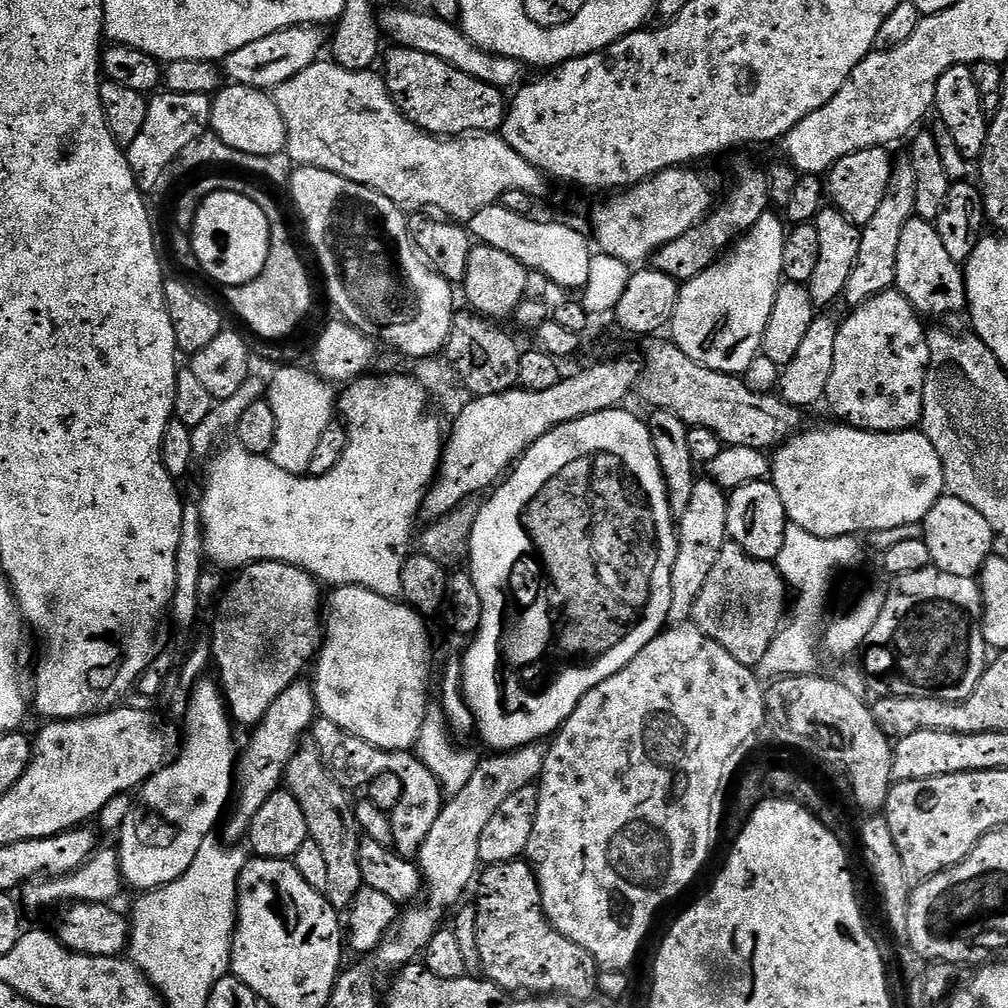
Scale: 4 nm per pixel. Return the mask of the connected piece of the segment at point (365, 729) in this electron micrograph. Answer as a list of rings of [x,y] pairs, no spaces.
[[[340,586],[333,592],[336,593],[326,600],[326,631],[322,636],[323,719],[387,752],[415,749],[418,730],[422,730],[430,703],[428,683],[432,680],[432,640],[420,617],[423,615],[407,603],[391,600],[368,588]]]

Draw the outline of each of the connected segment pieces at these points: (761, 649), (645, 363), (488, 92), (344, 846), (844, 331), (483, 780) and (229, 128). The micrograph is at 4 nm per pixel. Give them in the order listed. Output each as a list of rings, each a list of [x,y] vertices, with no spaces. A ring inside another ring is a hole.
[[[725,542],[714,566],[710,566],[710,575],[706,578],[706,586],[702,586],[702,594],[698,594],[698,602],[694,602],[691,623],[697,624],[702,634],[714,638],[722,650],[734,654],[738,662],[756,666],[765,657],[770,642],[773,642],[785,623],[784,603],[788,600],[788,594],[790,595],[789,589],[773,561],[750,558],[742,546]]]
[[[652,338],[645,344],[648,345],[644,348],[638,396],[640,392],[649,409],[662,408],[678,414],[689,428],[714,430],[725,446],[733,444],[775,450],[805,427],[805,413],[781,400],[779,395],[756,392],[747,379],[710,370],[694,362],[694,358],[686,358],[671,339]]]
[[[392,46],[383,53],[382,75],[384,84],[391,94],[392,100],[400,108],[400,113],[414,126],[418,126],[431,136],[451,138],[466,136],[478,132],[499,133],[504,127],[506,115],[506,96],[501,89],[490,86],[478,78],[470,78],[470,74],[462,74],[450,62],[442,62],[442,58],[434,58],[434,54],[422,54],[422,50],[410,50],[399,46]]]
[[[298,754],[293,758],[286,773],[286,788],[296,795],[303,813],[306,814],[309,837],[318,842],[318,846],[322,846],[322,854],[326,857],[326,895],[329,902],[337,910],[351,909],[356,901],[356,895],[365,887],[365,883],[359,866],[362,833],[356,822],[354,800],[348,797],[351,796],[349,789],[329,771],[324,757],[319,754]]]
[[[889,290],[870,298],[864,304],[857,304],[851,309],[852,312],[845,320],[839,321],[840,329],[838,338],[834,338],[834,370],[830,370],[830,382],[828,383],[828,394],[826,404],[832,407],[832,412],[837,421],[846,423],[852,428],[861,428],[867,432],[906,432],[915,429],[920,422],[922,414],[922,402],[924,401],[924,383],[928,373],[930,362],[930,346],[928,345],[928,332],[924,328],[925,321],[922,319],[915,306],[906,299],[899,290]]]
[[[540,742],[527,744],[525,748],[513,748],[510,752],[488,755],[492,756],[485,760],[483,757],[477,763],[474,778],[470,778],[470,782],[466,782],[466,786],[462,786],[462,790],[458,790],[458,794],[440,809],[438,818],[432,821],[430,834],[426,834],[420,843],[418,867],[426,885],[428,901],[405,907],[399,913],[392,931],[374,953],[378,967],[399,970],[423,953],[430,938],[434,938],[436,931],[445,923],[444,912],[451,913],[465,899],[463,896],[468,883],[477,879],[481,867],[478,842],[482,830],[486,830],[486,822],[490,822],[490,818],[498,814],[502,802],[518,794],[518,790],[533,787],[539,781],[546,762],[546,748]]]
[[[229,83],[211,97],[211,131],[216,133],[226,146],[247,155],[274,155],[288,147],[286,122],[278,110],[275,99],[267,91],[247,88],[245,84]]]

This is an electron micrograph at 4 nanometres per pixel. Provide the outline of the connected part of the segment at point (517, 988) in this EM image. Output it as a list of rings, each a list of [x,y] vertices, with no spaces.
[[[527,859],[490,864],[479,877],[480,900],[475,901],[478,914],[478,954],[483,975],[517,994],[559,994],[569,1000],[591,1000],[598,992],[598,965],[596,959],[582,946],[570,942],[548,921],[540,901],[540,884]]]

